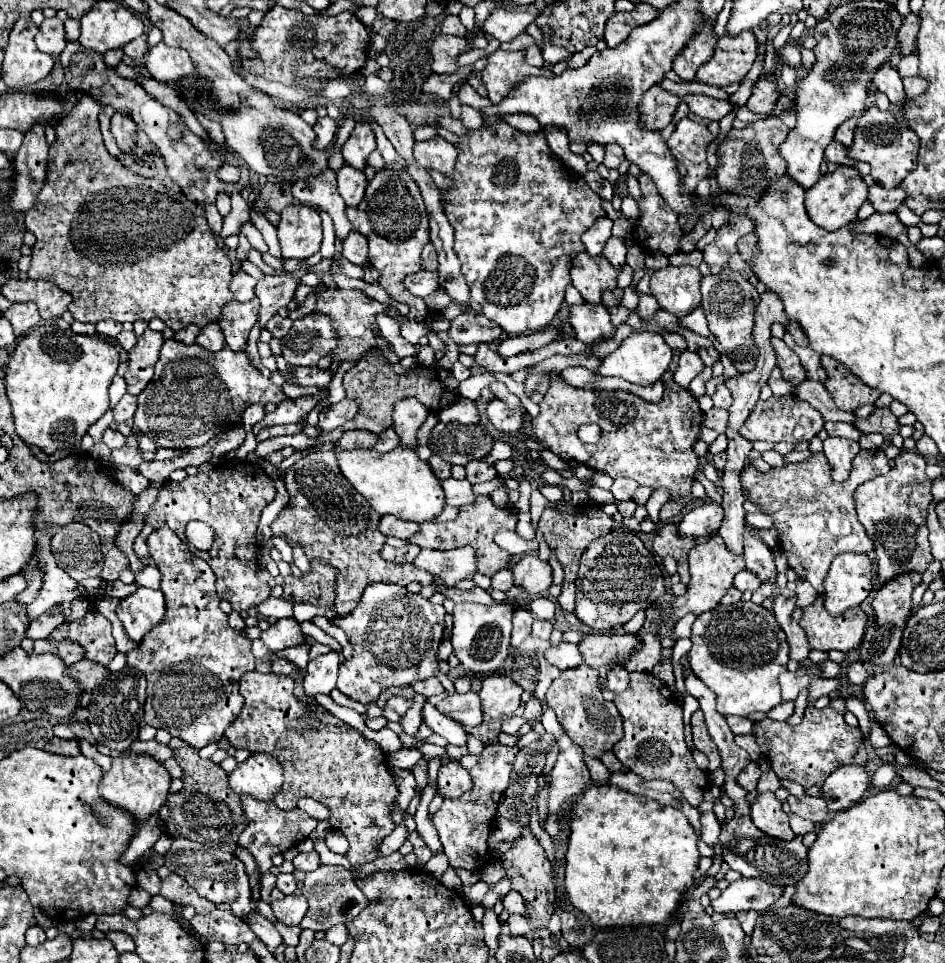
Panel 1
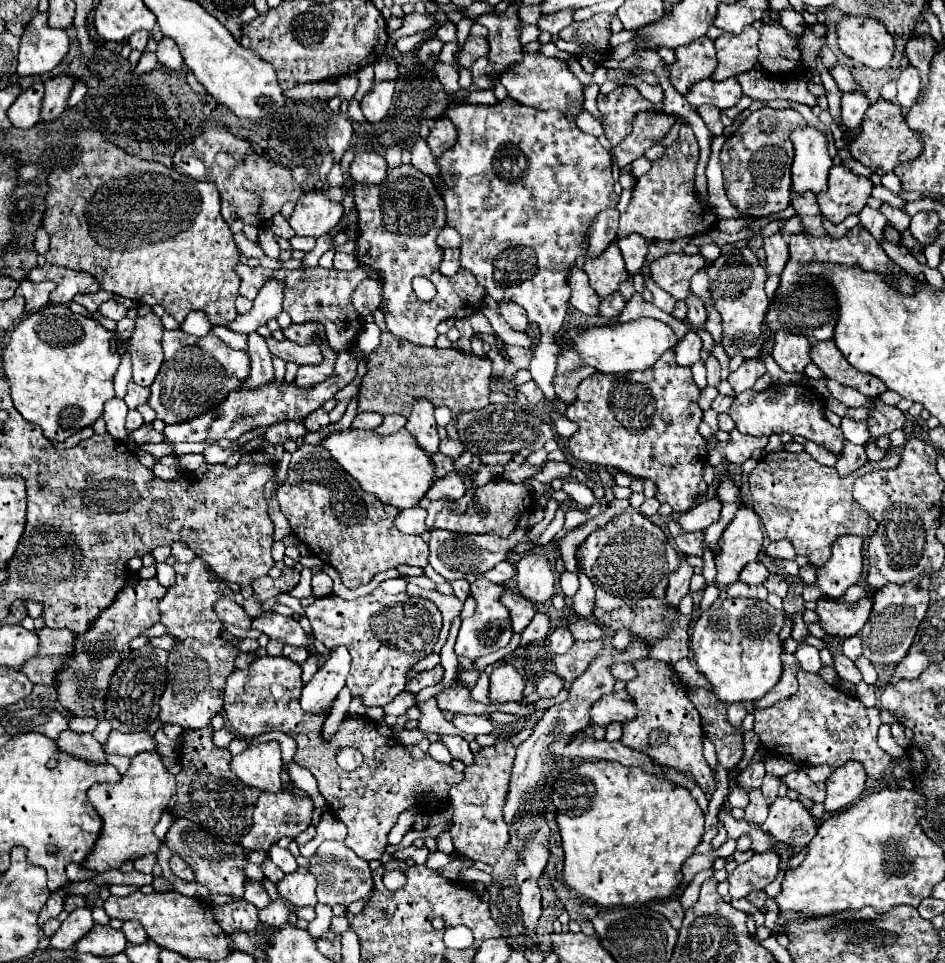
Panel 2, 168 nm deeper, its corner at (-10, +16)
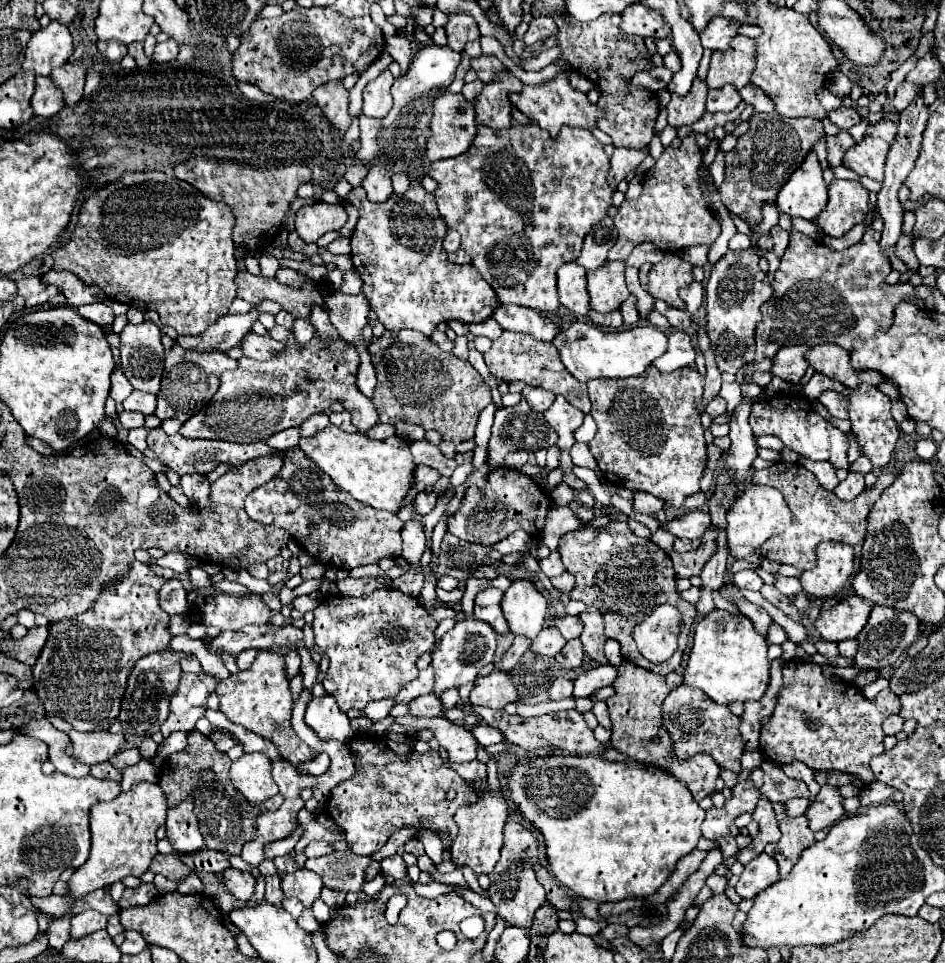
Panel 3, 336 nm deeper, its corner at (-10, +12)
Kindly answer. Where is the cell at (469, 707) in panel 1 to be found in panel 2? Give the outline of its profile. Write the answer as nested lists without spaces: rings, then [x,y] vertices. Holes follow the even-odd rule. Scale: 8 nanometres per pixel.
[[[462,684],[444,688],[440,694],[436,694],[436,702],[442,712],[450,710],[454,714],[488,714],[488,712],[498,710],[498,708],[490,708],[486,704],[474,702],[470,696],[470,690]]]

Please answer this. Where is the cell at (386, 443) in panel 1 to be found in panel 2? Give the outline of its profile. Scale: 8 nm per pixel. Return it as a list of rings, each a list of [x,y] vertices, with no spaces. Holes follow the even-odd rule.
[[[392,414],[392,416],[384,416],[384,422],[376,428],[378,434],[394,434],[398,432],[400,428],[404,428],[406,424],[406,418],[404,416],[398,416],[398,414]]]

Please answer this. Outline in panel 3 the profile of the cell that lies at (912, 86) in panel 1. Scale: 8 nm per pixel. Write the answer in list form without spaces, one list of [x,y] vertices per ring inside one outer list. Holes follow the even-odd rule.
[[[902,82],[898,88],[896,88],[896,96],[894,96],[894,108],[898,110],[898,112],[902,112],[914,98],[916,98],[916,94],[920,92],[920,88],[916,86],[916,84],[912,84],[912,82]]]

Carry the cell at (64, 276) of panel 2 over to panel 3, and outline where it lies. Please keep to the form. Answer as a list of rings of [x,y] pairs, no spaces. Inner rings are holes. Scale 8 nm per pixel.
[[[50,270],[48,274],[42,276],[42,280],[44,280],[44,284],[54,284],[60,290],[60,294],[50,300],[54,306],[78,308],[82,304],[102,302],[106,298],[106,294],[104,294],[104,290],[100,286],[88,286],[72,272]]]

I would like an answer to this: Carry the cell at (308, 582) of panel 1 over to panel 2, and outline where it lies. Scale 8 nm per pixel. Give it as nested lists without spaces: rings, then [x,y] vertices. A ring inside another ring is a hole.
[[[262,576],[262,578],[256,578],[252,582],[252,588],[254,588],[254,594],[264,602],[268,598],[274,598],[278,592],[289,591],[287,586],[282,584],[282,580],[274,580],[270,576]]]

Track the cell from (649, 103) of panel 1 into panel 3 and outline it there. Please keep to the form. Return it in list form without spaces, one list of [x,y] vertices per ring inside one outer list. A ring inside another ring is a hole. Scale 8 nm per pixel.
[[[616,148],[614,154],[612,154],[612,158],[610,158],[610,174],[608,174],[610,186],[616,188],[618,182],[624,180],[646,156],[648,156],[648,152],[642,152],[642,150]]]

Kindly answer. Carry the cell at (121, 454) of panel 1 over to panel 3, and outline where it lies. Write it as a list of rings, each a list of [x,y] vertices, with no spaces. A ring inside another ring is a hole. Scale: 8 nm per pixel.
[[[152,428],[148,430],[148,446],[152,448],[152,452],[164,460],[174,472],[182,474],[208,474],[210,470],[214,470],[220,462],[228,462],[234,466],[240,466],[252,458],[258,456],[268,456],[268,454],[276,454],[276,450],[272,450],[266,442],[254,442],[254,444],[232,444],[232,442],[222,442],[222,440],[190,440],[190,438],[182,438],[182,436],[174,436],[174,442],[170,436],[166,436],[160,428]],[[194,460],[194,466],[192,466]]]

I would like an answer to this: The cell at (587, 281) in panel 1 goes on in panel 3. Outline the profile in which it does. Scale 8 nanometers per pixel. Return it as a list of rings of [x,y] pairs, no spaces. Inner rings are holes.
[[[606,262],[600,268],[588,272],[588,294],[592,310],[606,314],[630,296],[624,282],[624,262]]]

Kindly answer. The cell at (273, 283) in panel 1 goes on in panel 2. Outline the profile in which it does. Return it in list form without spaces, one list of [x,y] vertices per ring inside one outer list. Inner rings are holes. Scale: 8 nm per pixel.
[[[268,280],[268,284],[264,284],[258,296],[254,298],[252,310],[242,316],[236,316],[236,320],[232,320],[228,328],[232,332],[242,334],[254,332],[258,326],[266,324],[270,318],[276,318],[282,312],[282,298],[284,298],[282,284],[278,280]]]

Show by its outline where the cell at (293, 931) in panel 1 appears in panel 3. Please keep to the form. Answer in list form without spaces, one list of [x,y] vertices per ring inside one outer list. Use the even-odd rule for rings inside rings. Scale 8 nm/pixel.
[[[320,898],[314,902],[312,912],[314,912],[314,916],[316,916],[316,920],[318,920],[320,924],[326,924],[326,922],[332,918],[332,908],[328,908]]]

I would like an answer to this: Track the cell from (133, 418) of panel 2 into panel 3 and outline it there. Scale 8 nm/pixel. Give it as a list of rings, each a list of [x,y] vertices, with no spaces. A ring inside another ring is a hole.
[[[122,412],[120,416],[118,416],[118,420],[120,420],[120,424],[124,426],[124,428],[140,428],[140,426],[144,426],[144,414],[140,414],[140,412]]]

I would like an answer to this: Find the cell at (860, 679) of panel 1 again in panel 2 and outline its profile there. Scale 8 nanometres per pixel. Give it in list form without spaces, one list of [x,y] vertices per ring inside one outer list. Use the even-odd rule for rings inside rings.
[[[850,636],[850,638],[846,638],[844,644],[842,644],[842,652],[844,652],[850,660],[856,660],[856,658],[862,654],[860,636]]]

